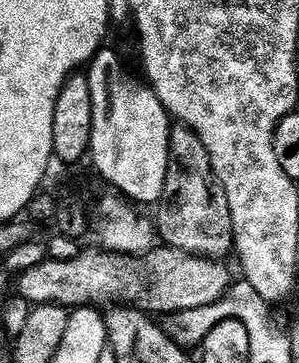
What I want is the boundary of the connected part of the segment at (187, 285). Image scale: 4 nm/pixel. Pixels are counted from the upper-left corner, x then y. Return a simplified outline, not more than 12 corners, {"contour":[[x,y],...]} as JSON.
{"contour":[[106,250],[48,258],[18,277],[32,306],[139,302],[182,314],[233,284],[223,260],[163,250],[146,280]]}

